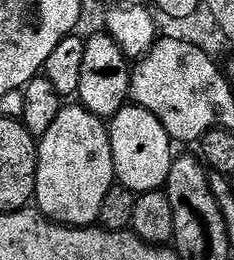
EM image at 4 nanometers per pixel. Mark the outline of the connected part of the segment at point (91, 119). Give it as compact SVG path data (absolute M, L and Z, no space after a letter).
M80 106L62 107L47 134L40 137L37 170L39 195L35 204L42 214L58 224L74 228L96 225L103 198L115 185L115 162L106 121Z

